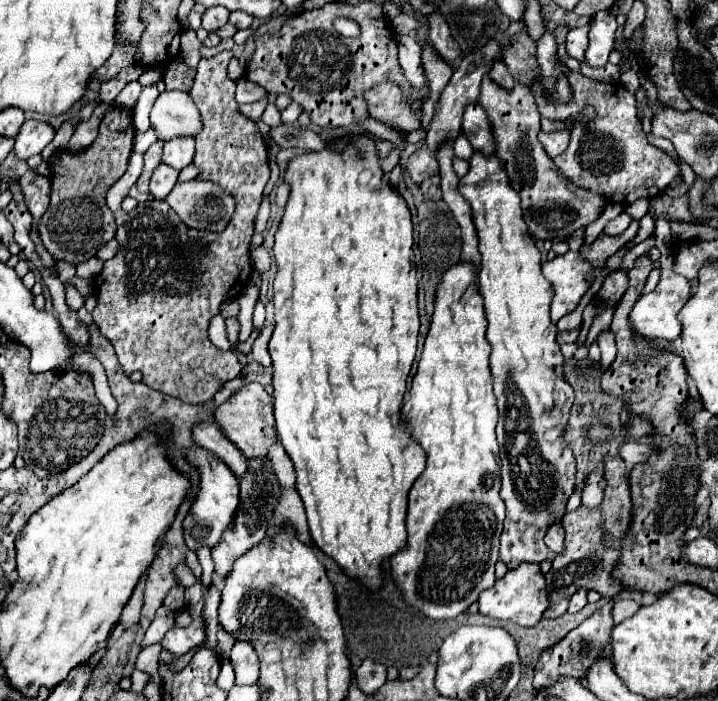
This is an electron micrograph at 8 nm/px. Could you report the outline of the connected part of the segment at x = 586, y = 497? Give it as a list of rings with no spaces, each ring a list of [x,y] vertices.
[[[597,467],[591,475],[589,475],[589,481],[583,489],[583,505],[585,507],[595,507],[601,503],[603,499],[603,487],[601,487],[601,479],[603,479],[603,469]]]

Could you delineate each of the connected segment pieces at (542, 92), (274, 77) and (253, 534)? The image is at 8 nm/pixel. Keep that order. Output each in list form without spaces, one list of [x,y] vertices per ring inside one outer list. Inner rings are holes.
[[[545,31],[541,41],[537,41],[537,61],[541,67],[541,75],[537,77],[537,83],[531,87],[539,113],[543,117],[549,117],[551,121],[571,119],[575,121],[575,127],[587,127],[587,131],[583,133],[571,133],[571,143],[567,151],[553,159],[557,169],[565,173],[575,185],[587,187],[617,203],[631,203],[641,197],[655,197],[657,193],[663,193],[669,187],[669,183],[677,175],[681,175],[681,171],[679,165],[665,151],[649,145],[646,133],[637,119],[635,95],[629,93],[621,83],[601,83],[583,77],[579,71],[569,71],[567,81],[573,89],[573,97],[567,103],[553,101],[555,83],[561,75],[557,49],[557,39]],[[585,107],[595,109],[593,119],[583,115]]]
[[[335,1],[335,3],[327,3],[327,5],[313,9],[313,11],[303,11],[301,15],[285,21],[285,25],[273,35],[267,33],[267,35],[255,37],[255,53],[247,65],[245,77],[251,83],[263,87],[267,93],[291,95],[293,101],[299,103],[311,115],[311,121],[319,127],[345,129],[345,133],[361,133],[359,123],[369,119],[363,91],[371,89],[379,81],[391,79],[391,81],[399,83],[399,87],[405,95],[409,95],[411,85],[401,71],[401,65],[397,61],[397,43],[393,39],[391,29],[387,27],[383,9],[379,5],[367,1],[367,33],[361,33],[361,37],[345,39],[333,29],[333,21],[337,17],[357,17],[357,15],[361,15],[361,9],[357,5]]]
[[[267,457],[249,459],[249,473],[239,479],[239,487],[241,487],[241,493],[239,493],[241,495],[241,505],[237,509],[237,521],[233,521],[233,525],[229,525],[229,529],[225,529],[225,537],[221,537],[217,547],[213,547],[215,573],[219,573],[221,577],[225,577],[231,571],[231,565],[237,557],[241,557],[253,545],[261,543],[267,537],[269,517],[273,515],[273,511],[277,507],[277,501],[279,501],[277,497],[281,493],[281,485],[279,485]]]

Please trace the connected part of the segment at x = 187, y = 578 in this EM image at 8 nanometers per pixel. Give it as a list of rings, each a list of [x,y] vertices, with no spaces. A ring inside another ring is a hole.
[[[177,565],[177,569],[173,569],[173,573],[177,577],[177,581],[185,588],[192,586],[197,581],[197,577],[185,565]]]

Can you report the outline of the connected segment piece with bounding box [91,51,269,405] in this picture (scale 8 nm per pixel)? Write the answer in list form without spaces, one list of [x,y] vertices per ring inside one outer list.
[[[223,51],[211,59],[201,59],[197,67],[197,81],[191,89],[191,97],[203,119],[203,131],[195,137],[197,153],[193,163],[201,167],[199,179],[215,181],[235,195],[237,209],[231,223],[223,233],[207,233],[185,227],[179,217],[173,217],[175,213],[171,207],[167,207],[167,203],[145,201],[139,203],[133,211],[125,213],[121,209],[121,199],[107,199],[107,205],[119,223],[115,239],[121,247],[119,253],[105,263],[101,275],[95,279],[99,303],[91,313],[99,331],[113,343],[119,363],[127,375],[141,371],[143,383],[151,389],[193,405],[211,401],[223,383],[231,381],[241,371],[239,359],[233,351],[219,351],[209,343],[207,325],[211,317],[219,313],[219,305],[223,301],[235,299],[251,279],[253,269],[249,261],[249,245],[263,189],[269,181],[267,145],[257,125],[239,111],[235,101],[235,83],[227,77],[227,63],[231,57],[231,51]]]

